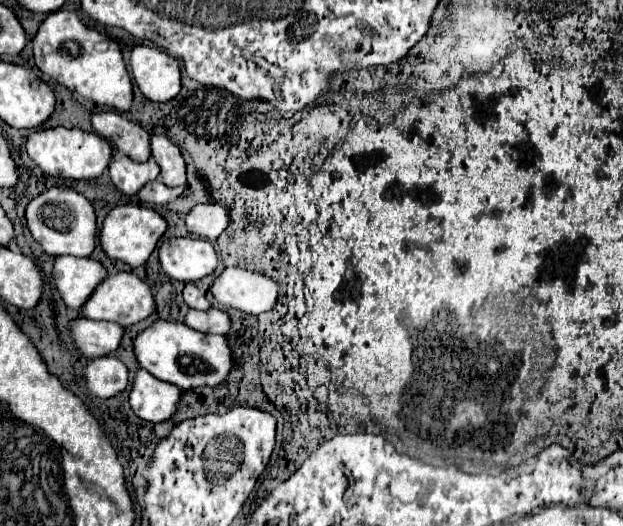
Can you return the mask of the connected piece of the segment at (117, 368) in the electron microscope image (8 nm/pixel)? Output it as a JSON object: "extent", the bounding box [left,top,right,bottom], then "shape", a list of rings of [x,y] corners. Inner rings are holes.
{"extent":[84,355,128,399],"shape":[[[112,355],[98,357],[88,363],[84,369],[84,377],[88,389],[102,399],[114,397],[128,387],[128,367]]]}

